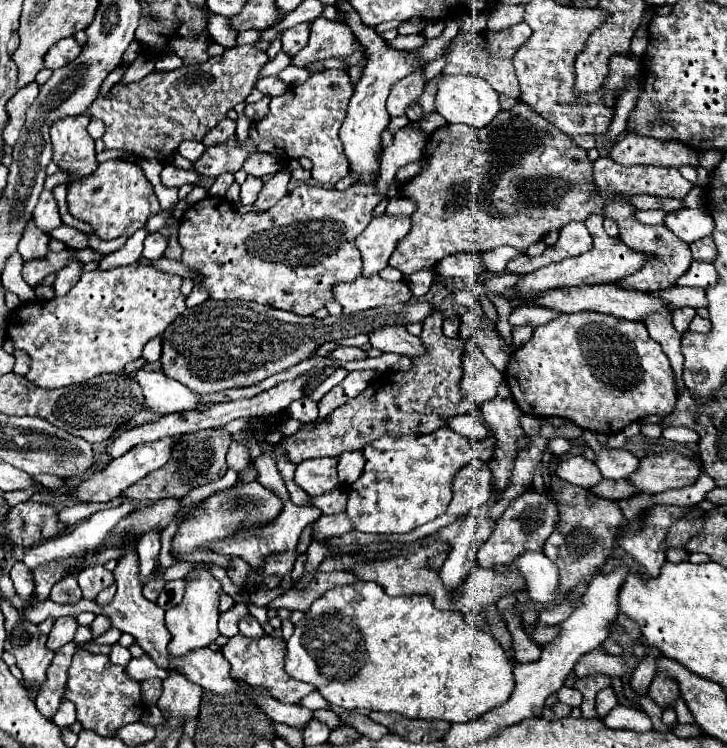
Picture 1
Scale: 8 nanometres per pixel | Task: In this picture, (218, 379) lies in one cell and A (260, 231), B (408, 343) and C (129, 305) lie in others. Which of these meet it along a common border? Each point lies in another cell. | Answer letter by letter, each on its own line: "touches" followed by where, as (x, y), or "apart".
A: touches (263, 304)
B: touches (386, 325)
C: touches (173, 321)

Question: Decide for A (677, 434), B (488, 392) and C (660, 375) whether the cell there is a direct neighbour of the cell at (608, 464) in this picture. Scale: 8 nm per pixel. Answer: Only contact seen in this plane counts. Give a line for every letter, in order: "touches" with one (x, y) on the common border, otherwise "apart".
A: apart
B: apart
C: touches (590, 430)

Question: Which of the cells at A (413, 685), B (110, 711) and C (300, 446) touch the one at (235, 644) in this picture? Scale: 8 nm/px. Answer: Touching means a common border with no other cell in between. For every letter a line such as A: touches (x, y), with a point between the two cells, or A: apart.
A: touches (291, 675)
B: apart
C: apart

